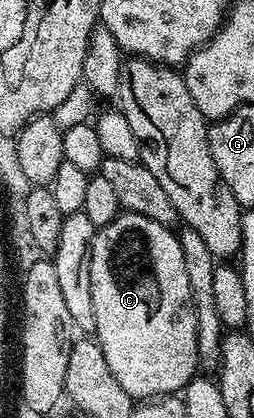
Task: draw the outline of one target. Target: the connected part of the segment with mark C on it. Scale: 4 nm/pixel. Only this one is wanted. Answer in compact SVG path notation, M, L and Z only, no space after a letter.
M127 212L117 214L114 220L99 227L90 248L90 296L94 296L96 313L95 341L106 356L106 364L110 364L110 372L118 376L118 384L126 388L132 399L175 395L183 391L191 378L197 377L198 324L186 272L186 256L173 227L158 224L158 220L150 220L150 216Z

